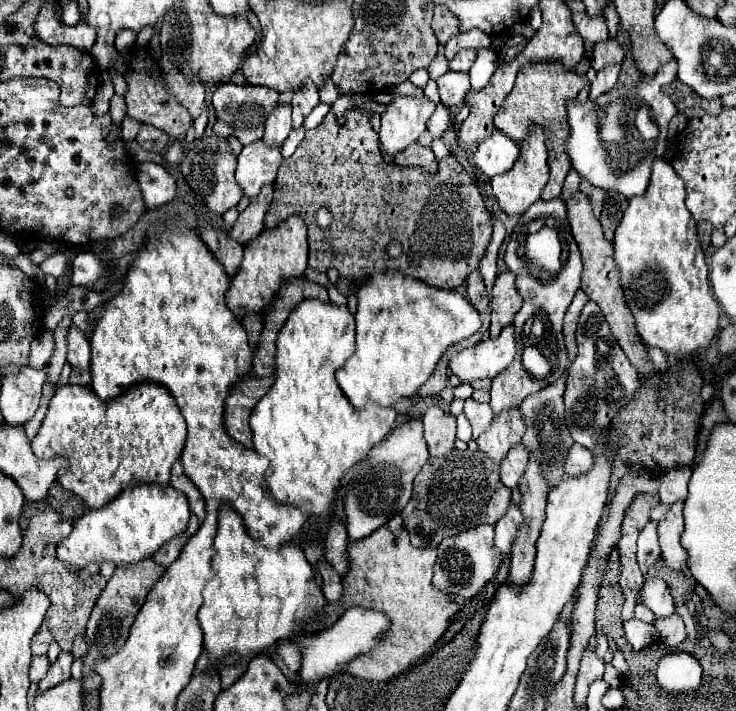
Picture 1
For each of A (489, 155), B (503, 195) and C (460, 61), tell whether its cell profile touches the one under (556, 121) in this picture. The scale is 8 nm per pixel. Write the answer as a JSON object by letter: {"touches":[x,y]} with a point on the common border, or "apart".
{"A":{"touches":[507,135]},"B":{"touches":[546,152]},"C":"apart"}

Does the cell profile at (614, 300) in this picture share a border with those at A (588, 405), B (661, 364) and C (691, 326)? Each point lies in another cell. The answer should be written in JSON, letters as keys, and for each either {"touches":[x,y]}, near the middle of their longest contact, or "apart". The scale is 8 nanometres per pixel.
{"A":{"touches":[615,337]},"B":{"touches":[650,361]},"C":{"touches":[624,298]}}

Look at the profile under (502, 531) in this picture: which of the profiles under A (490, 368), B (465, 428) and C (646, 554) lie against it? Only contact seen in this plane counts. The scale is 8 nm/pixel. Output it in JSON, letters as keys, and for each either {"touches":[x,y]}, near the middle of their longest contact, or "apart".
{"A":"apart","B":"apart","C":"apart"}

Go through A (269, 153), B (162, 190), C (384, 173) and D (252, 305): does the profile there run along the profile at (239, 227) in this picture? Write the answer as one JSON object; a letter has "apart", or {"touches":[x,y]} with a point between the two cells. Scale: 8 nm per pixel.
{"A":{"touches":[260,188]},"B":"apart","C":{"touches":[269,206]},"D":{"touches":[254,238]}}

